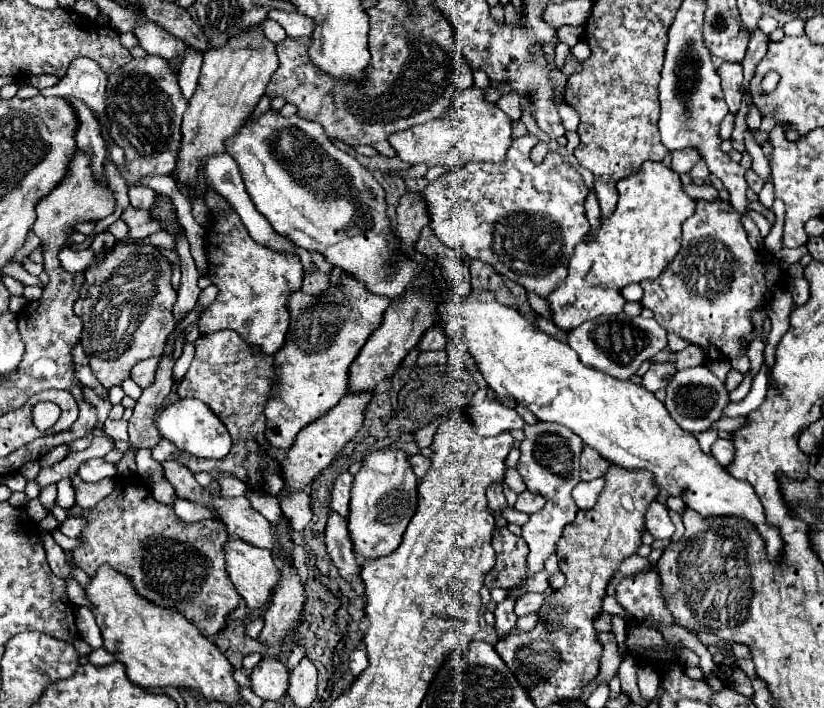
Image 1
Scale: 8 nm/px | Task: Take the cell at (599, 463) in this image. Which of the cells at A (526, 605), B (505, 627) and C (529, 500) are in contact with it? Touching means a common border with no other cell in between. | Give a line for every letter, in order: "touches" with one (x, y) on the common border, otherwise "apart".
A: apart
B: touches (579, 463)
C: apart

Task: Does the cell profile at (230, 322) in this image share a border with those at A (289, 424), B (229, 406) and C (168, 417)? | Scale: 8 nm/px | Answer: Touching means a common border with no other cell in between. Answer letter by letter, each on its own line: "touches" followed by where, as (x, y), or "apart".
A: touches (288, 319)
B: touches (229, 330)
C: apart

